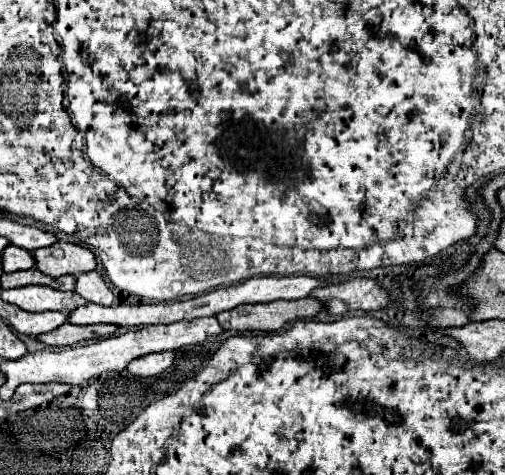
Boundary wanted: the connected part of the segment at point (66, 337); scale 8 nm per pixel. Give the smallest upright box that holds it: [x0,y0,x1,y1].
[38,323,120,345]

